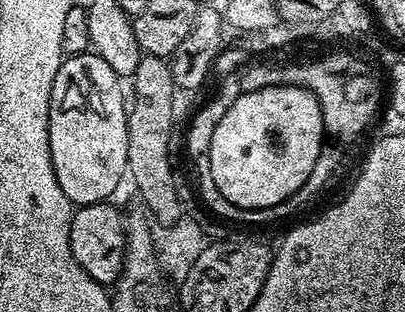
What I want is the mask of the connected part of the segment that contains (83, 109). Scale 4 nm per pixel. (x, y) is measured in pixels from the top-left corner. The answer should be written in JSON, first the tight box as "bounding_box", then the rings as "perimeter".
{"bounding_box":[48,52,130,208],"perimeter":[[[85,52],[65,57],[58,68],[58,76],[54,76],[54,88],[50,88],[50,112],[48,113],[48,127],[50,128],[50,156],[54,164],[54,176],[58,176],[58,188],[66,192],[66,196],[72,201],[73,207],[79,208],[109,201],[112,193],[120,186],[120,181],[125,181],[126,171],[130,161],[130,151],[128,148],[128,106],[126,105],[126,90],[120,87],[122,78],[110,68],[106,61],[95,52]]]}

